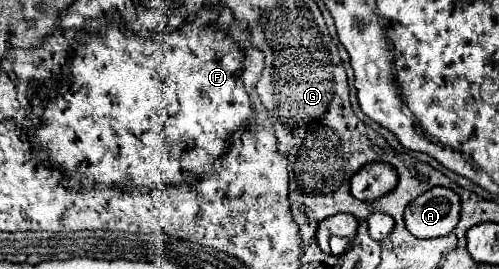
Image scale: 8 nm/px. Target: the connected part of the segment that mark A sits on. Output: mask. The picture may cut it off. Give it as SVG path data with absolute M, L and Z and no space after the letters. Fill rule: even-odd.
M432 187L406 207L408 231L420 239L448 235L458 225L460 201L460 195L448 187Z

